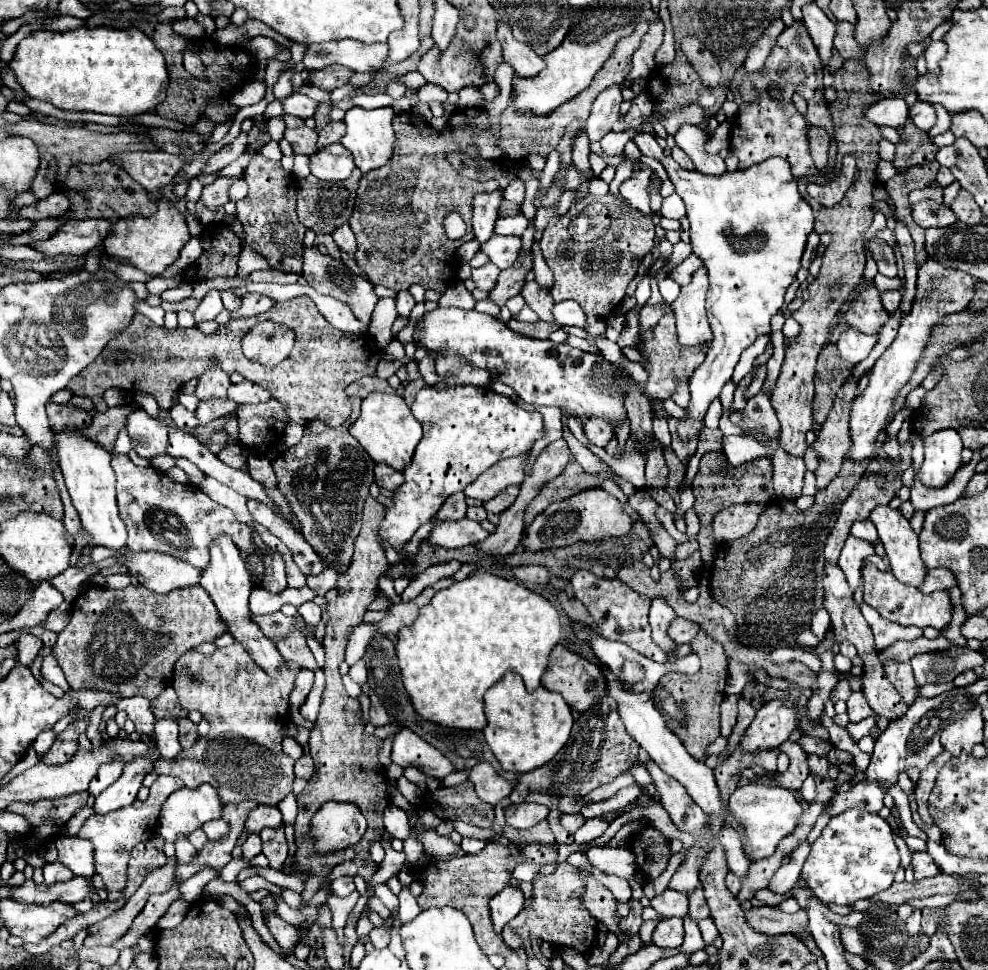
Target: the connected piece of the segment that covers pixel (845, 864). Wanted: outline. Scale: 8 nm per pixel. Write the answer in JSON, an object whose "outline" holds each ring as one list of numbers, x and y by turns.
{"outline":[[848,809,828,821,822,835,812,843,810,857,802,867,808,887,822,903,852,905,874,893,888,889,900,867,900,855,890,825,864,809]]}

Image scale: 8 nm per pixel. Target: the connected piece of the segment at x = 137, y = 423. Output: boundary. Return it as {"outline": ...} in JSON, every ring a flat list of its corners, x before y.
{"outline":[[136,409,128,415,126,431,132,439,132,449,146,459,154,459,156,455,166,453,168,445,168,427,150,417,144,409]]}

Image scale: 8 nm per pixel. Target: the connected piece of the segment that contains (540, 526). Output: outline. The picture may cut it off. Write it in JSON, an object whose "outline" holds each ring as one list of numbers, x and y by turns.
{"outline":[[586,489,574,497,552,503,544,513,540,513,522,535,522,547,526,551,542,551,552,547,566,547,578,541,602,541,608,537,622,537,632,529,632,519,624,513,620,501,606,493,604,489]]}

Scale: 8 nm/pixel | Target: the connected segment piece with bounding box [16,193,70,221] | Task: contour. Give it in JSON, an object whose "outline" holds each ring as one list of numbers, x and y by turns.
{"outline":[[52,193,50,197,38,201,36,205,22,207,20,213,16,213,16,219,43,220,62,215,64,211,68,211,68,207,70,207,70,201,66,199,66,195,62,195,62,193]]}

